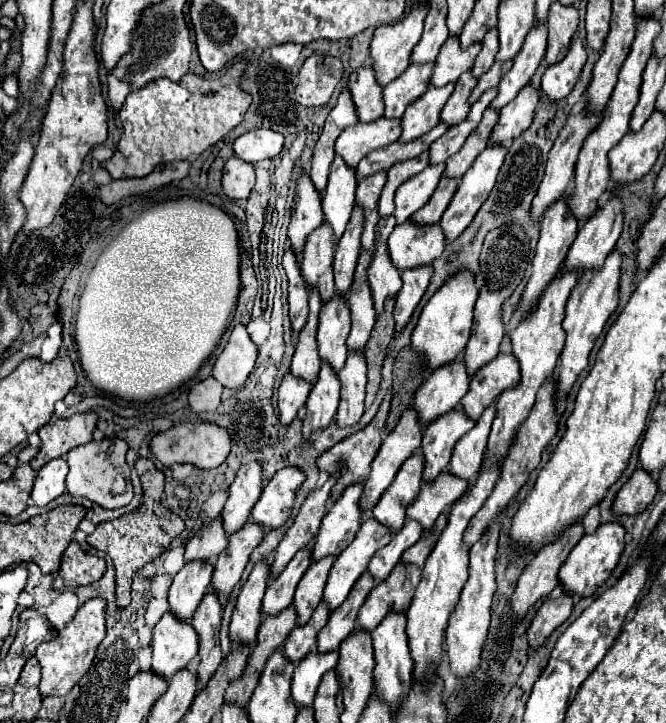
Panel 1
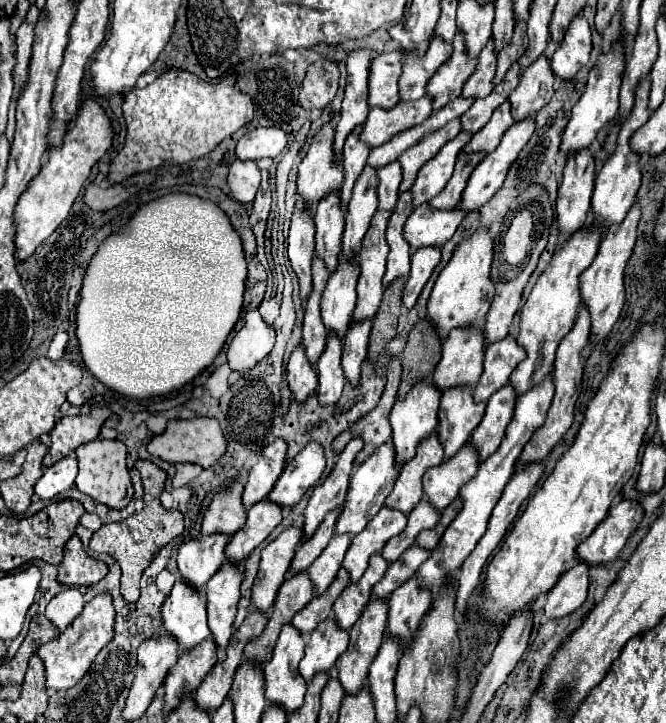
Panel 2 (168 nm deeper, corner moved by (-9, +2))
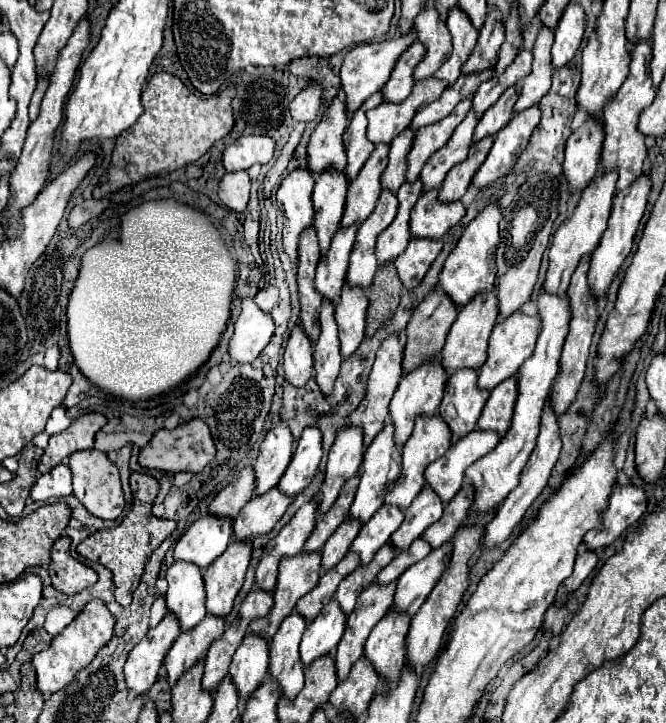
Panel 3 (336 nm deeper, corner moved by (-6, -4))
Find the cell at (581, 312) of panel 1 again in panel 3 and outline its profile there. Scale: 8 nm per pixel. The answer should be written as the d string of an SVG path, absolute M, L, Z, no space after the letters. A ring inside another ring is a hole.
M638 177L634 181L634 185L630 185L626 191L620 191L614 197L614 207L612 207L612 215L608 219L608 229L604 231L598 251L592 253L592 261L590 261L590 271L588 271L588 287L592 291L592 295L596 299L606 297L610 283L614 279L614 275L618 273L618 269L622 267L624 259L630 255L632 251L632 243L634 243L634 235L638 231L638 223L644 215L646 209L646 201L648 201L648 191L650 191L650 179L648 177Z

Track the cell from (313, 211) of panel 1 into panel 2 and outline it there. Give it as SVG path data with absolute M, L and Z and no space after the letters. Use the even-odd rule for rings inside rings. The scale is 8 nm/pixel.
M325 123L313 137L309 151L305 155L305 159L299 165L299 179L297 179L297 193L305 199L305 207L309 207L311 203L319 201L321 197L325 197L331 191L341 189L341 181L343 181L343 163L335 159L335 151L333 151L333 123Z

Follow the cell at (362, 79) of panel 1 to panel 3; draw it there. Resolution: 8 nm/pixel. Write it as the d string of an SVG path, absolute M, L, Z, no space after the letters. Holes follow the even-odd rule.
M414 41L396 61L392 73L390 73L390 79L388 83L380 89L382 97L386 103L402 103L410 93L412 93L412 87L414 87L414 81L412 81L412 71L416 67L416 63L424 57L424 47Z

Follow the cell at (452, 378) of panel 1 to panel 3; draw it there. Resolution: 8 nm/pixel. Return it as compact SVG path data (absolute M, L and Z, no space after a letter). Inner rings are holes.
M494 291L480 293L476 295L466 307L460 309L456 321L452 323L444 349L440 351L440 361L446 371L458 371L458 369L474 369L478 371L482 363L486 361L486 347L488 347L488 337L496 325L498 317L498 299Z

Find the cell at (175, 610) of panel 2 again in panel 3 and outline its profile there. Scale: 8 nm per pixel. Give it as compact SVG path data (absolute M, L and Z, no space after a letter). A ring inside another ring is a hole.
M176 561L166 571L168 591L166 591L166 605L168 611L180 623L182 631L194 629L206 617L206 597L204 597L204 583L200 569L192 563Z

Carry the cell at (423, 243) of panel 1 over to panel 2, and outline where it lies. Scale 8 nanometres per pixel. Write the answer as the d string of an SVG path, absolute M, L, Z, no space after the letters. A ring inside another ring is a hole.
M429 203L415 207L411 217L405 223L405 239L409 241L411 249L419 247L441 247L453 233L457 231L459 223L463 221L465 213L461 209L435 209Z

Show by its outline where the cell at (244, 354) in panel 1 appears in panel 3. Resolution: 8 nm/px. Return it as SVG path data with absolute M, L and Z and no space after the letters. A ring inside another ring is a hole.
M242 299L242 313L234 323L234 335L228 345L228 353L236 363L254 361L262 349L270 343L274 333L274 321L268 313L260 311L252 299Z

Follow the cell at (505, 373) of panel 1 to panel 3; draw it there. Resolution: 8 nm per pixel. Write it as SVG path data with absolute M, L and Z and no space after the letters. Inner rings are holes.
M516 311L508 319L500 319L490 335L490 341L488 341L488 359L480 367L478 389L492 391L496 385L500 385L508 377L516 375L520 365L532 355L536 339L538 339L538 317L528 317L522 311Z

